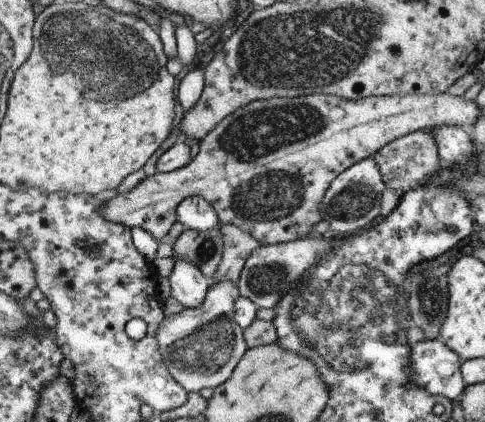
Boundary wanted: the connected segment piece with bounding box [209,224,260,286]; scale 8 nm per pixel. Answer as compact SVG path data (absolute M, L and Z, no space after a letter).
M219 224L219 232L223 242L223 254L209 284L213 286L227 280L235 285L243 263L260 244L245 231L241 232L231 224Z

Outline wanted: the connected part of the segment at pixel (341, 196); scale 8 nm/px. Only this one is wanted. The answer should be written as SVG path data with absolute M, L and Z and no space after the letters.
M371 157L356 162L339 176L335 176L335 180L325 190L325 196L320 204L321 219L329 224L329 234L345 238L368 228L373 218L380 214L381 192L384 188L379 168Z

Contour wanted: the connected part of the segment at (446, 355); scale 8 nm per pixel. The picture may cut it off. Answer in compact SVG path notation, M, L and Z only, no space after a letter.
M437 339L417 342L409 347L409 380L431 396L459 399L465 390L460 363L457 354Z

